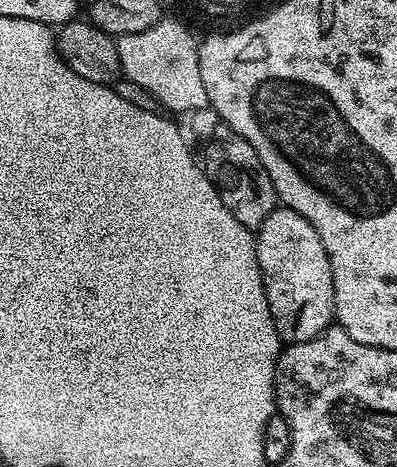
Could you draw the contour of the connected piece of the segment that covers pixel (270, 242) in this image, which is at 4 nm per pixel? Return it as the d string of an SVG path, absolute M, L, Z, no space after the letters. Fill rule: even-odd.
M278 205L269 214L267 221L263 221L263 225L256 228L255 238L259 269L277 332L280 333L286 344L311 341L315 336L320 335L326 327L330 326L335 319L333 278L331 277L329 254L323 245L323 241L319 241L319 233L302 215L295 213L290 207Z

